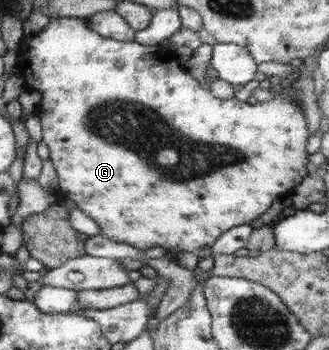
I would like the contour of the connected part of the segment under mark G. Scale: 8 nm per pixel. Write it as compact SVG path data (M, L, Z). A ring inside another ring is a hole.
M72 17L50 18L46 26L35 35L28 36L22 40L17 47L18 53L18 73L23 77L25 89L36 90L41 95L41 101L35 106L34 114L39 118L42 130L42 141L49 150L48 161L52 163L57 177L57 188L59 199L69 199L77 205L77 209L82 211L89 219L93 219L99 227L98 235L110 241L120 242L139 251L159 247L164 251L163 257L175 257L179 253L189 253L195 249L211 248L215 239L237 225L249 224L251 219L259 217L263 211L269 209L273 199L277 195L283 195L285 191L293 189L301 183L305 177L305 141L310 135L306 127L306 118L299 113L300 107L295 100L295 89L281 89L281 91L271 100L257 102L255 105L247 105L245 102L231 99L217 99L199 83L195 77L185 73L169 50L163 51L163 47L147 47L135 40L117 41L110 38L103 38L91 31L83 19ZM179 139L191 139L185 141L185 145L177 145Z

